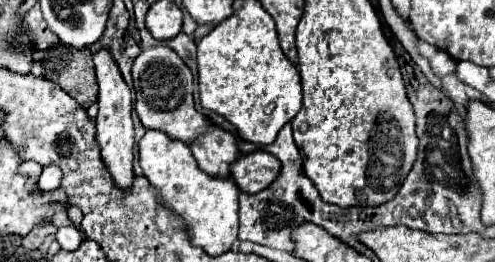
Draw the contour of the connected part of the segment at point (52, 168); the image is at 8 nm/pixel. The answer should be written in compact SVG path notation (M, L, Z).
M46 165L42 175L40 175L40 179L38 179L38 185L44 191L52 191L52 189L60 187L60 179L62 179L60 167L58 165Z

